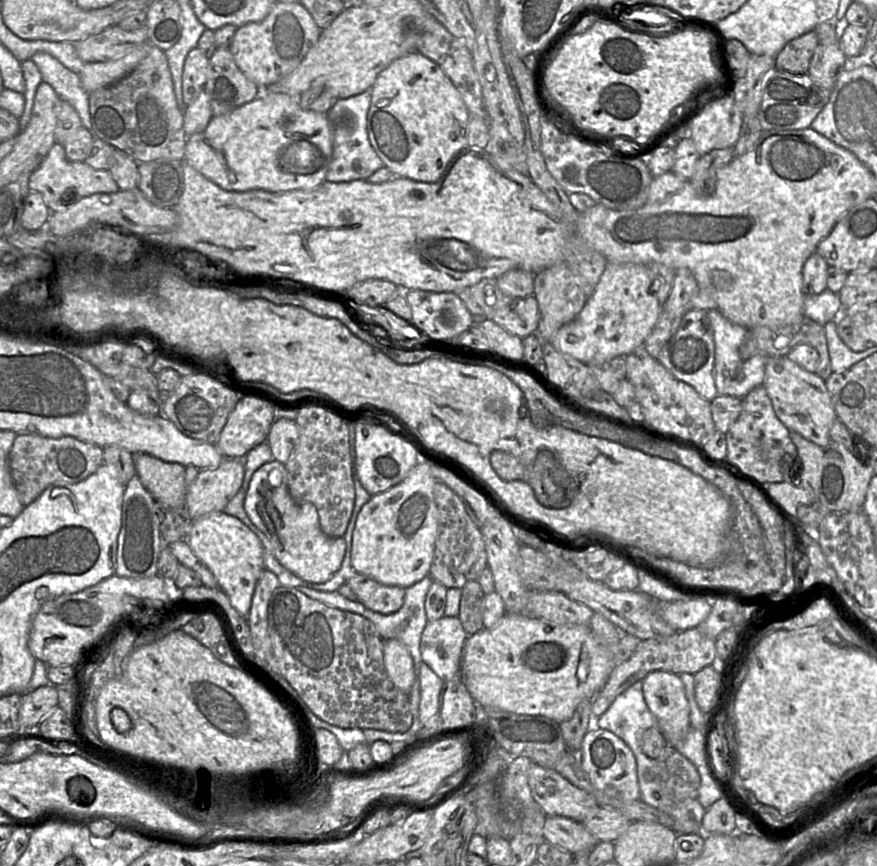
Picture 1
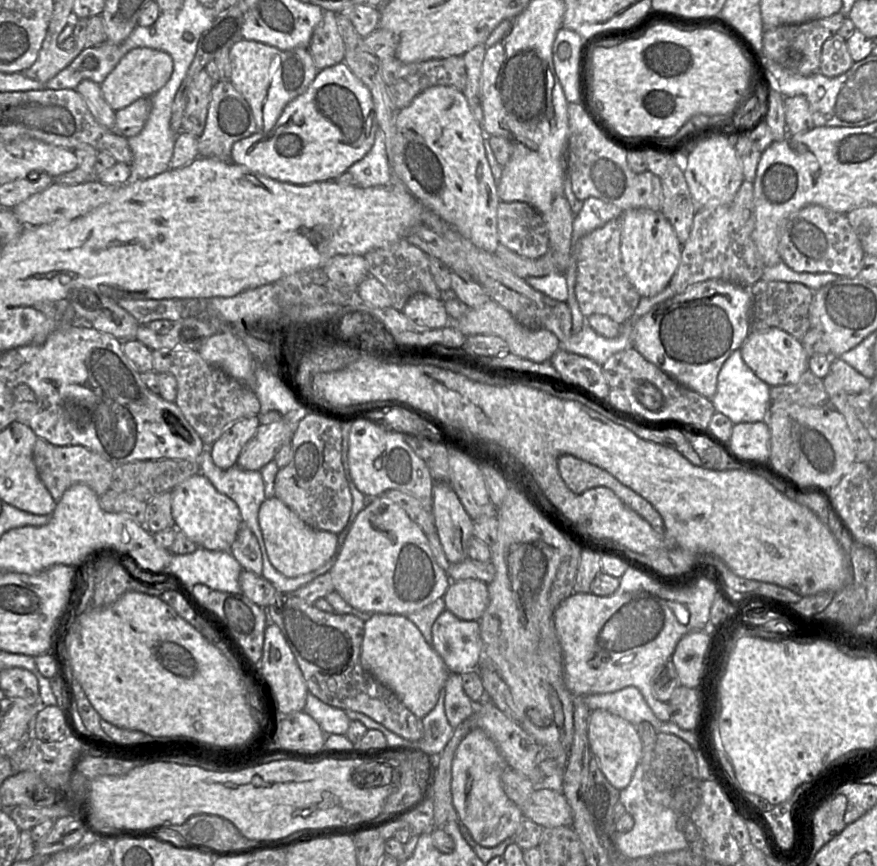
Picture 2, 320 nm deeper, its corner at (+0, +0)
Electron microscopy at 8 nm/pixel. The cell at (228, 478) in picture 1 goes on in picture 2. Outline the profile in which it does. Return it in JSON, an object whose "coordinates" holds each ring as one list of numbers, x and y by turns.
{"coordinates":[[283,419,260,424,240,453,236,466,246,471,260,471,284,444,291,443,292,437,293,430]]}

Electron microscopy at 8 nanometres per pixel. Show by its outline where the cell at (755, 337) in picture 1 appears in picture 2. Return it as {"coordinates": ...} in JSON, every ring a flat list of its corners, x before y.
{"coordinates":[[759,280,750,288,750,333,768,328,779,328,801,341,811,328,809,309,813,299,811,289,803,284,784,281]]}

